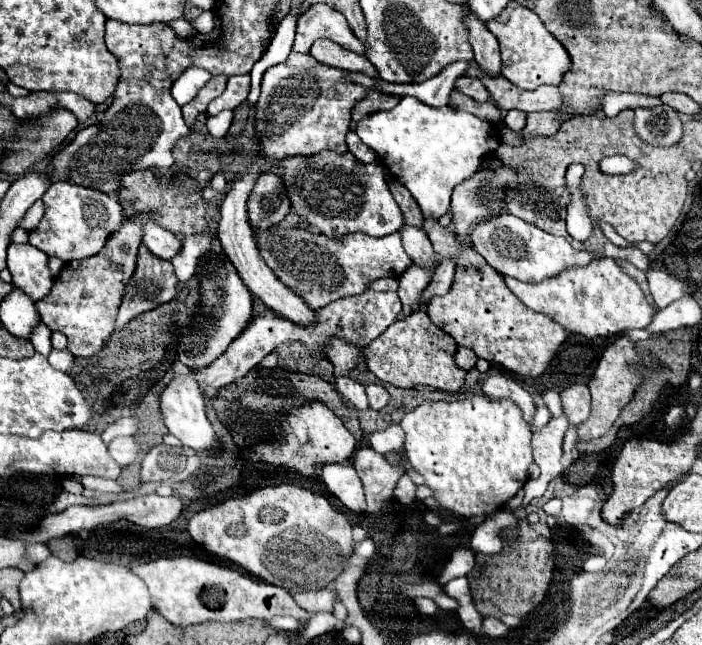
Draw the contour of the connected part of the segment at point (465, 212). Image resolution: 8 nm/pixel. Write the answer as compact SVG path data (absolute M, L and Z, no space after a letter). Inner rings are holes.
M501 165L495 171L477 171L471 179L455 187L453 199L451 199L451 213L453 213L453 231L457 233L459 239L467 239L471 235L471 229L477 223L487 221L499 213L505 213L503 195L505 195L505 185L511 181L515 181L515 171Z

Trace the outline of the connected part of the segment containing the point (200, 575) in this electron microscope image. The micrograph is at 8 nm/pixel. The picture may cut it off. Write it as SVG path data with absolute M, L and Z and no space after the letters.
M161 557L135 565L131 571L147 583L153 607L177 627L187 627L203 621L235 623L249 617L271 619L275 615L289 615L297 621L309 619L309 613L297 607L287 589L265 583L229 565L217 565L197 557Z

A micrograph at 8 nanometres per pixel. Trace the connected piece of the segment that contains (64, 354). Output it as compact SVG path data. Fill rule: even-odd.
M53 349L51 353L49 353L49 363L51 363L51 367L55 367L55 369L61 369L61 371L69 371L71 367L73 367L73 355L71 355L71 351L67 351L67 349L63 349L63 351L57 351L57 349Z

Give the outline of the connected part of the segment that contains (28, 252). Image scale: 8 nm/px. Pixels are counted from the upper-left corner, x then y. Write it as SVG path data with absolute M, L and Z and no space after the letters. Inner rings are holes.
M9 245L7 269L13 275L13 285L25 291L33 301L41 301L53 287L53 275L49 271L49 257L33 245Z

